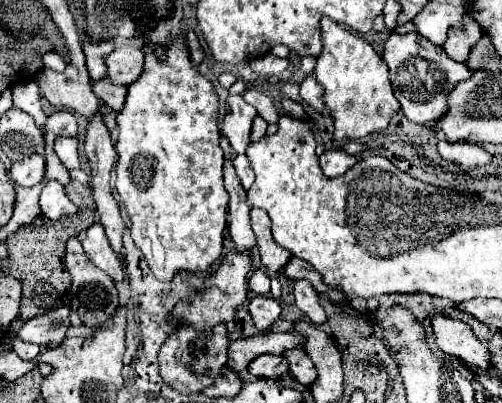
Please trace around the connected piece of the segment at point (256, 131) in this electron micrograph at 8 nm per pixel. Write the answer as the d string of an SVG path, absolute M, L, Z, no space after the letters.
M255 117L251 127L251 143L257 143L265 135L265 129L267 129L267 121L261 117Z

